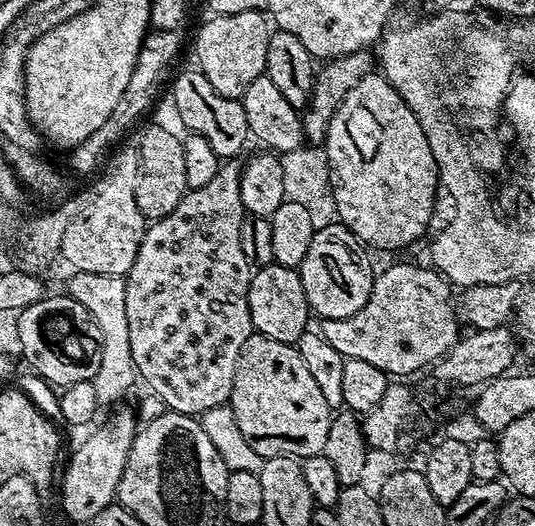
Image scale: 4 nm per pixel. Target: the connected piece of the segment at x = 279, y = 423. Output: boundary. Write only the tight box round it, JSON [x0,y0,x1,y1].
[228,329,332,457]

